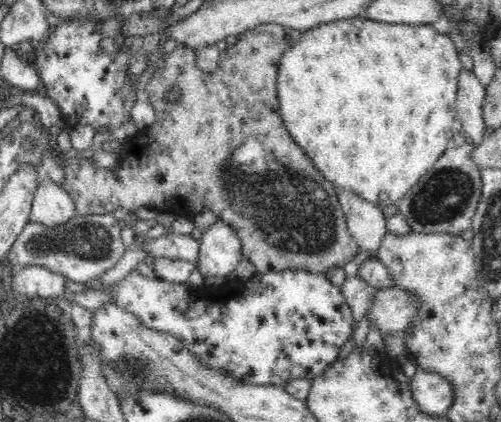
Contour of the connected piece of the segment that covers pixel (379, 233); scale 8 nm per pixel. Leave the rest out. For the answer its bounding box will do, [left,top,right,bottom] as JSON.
[337,188,388,254]

